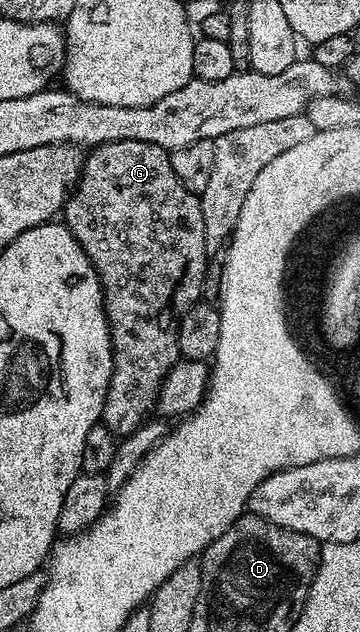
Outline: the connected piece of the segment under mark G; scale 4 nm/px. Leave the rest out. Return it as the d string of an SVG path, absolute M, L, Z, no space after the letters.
M116 140L115 142L105 142L93 147L85 155L82 164L82 175L78 178L78 185L71 189L70 196L66 199L65 214L64 225L70 229L72 236L76 236L80 248L84 248L84 252L97 266L98 276L102 279L106 318L110 322L110 339L114 345L114 375L110 381L108 396L105 397L101 421L103 425L106 425L111 431L123 438L137 430L149 417L148 412L150 410L152 412L155 409L162 382L166 379L167 372L179 362L180 355L178 352L178 318L172 312L171 302L167 298L158 298L158 294L162 294L162 286L142 286L142 282L138 282L138 270L134 270L134 266L130 266L130 258L126 258L126 262L122 262L122 266L118 266L118 250L114 250L114 246L118 246L118 238L122 238L122 242L126 242L126 234L118 234L118 226L150 226L150 230L178 230L178 234L204 234L202 200L199 195L188 192L184 188L184 184L180 184L176 172L172 172L172 160L169 153L164 148L160 148L156 144L148 144L144 140Z

